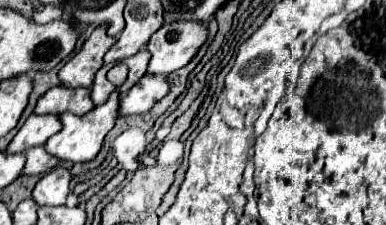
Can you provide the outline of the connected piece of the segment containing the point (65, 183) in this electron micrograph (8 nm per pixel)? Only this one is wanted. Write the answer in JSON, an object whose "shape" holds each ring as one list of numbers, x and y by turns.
{"shape":[[63,166,53,168,47,172,37,186,33,188,33,200,39,206,61,206,67,200,67,194,71,192,71,172]]}

